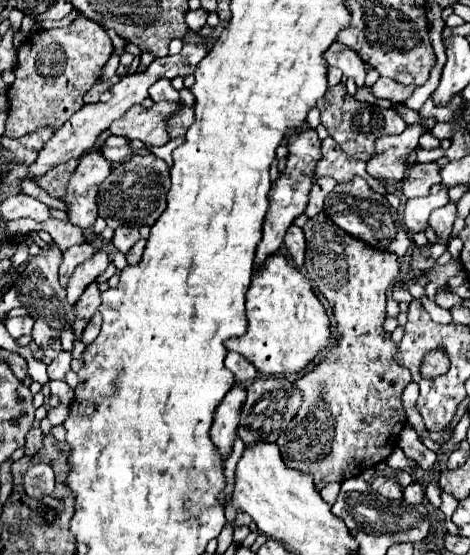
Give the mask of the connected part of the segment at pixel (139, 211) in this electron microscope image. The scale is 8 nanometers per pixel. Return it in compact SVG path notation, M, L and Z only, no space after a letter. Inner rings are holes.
M132 156L124 160L120 166L116 166L110 176L102 182L102 188L98 192L98 214L106 220L110 228L118 226L152 226L160 214L166 208L166 194L170 188L170 166L154 156ZM128 164L144 164L144 170L128 168Z

